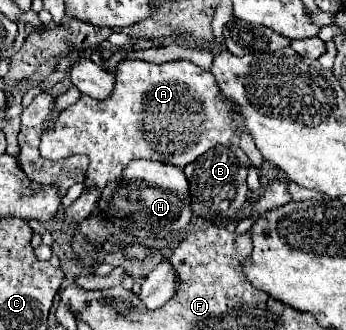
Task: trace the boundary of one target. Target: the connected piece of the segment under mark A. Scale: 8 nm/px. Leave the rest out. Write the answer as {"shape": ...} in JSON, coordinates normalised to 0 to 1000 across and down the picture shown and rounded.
{"shape":[[[370,179],[358,191],[341,191],[335,203],[335,264],[324,288],[301,306],[272,306],[266,294],[237,288],[208,324],[185,330],[162,379],[121,409],[116,464],[121,476],[150,488],[202,476],[214,464],[254,470],[260,506],[243,561],[249,567],[277,561],[289,573],[301,573],[318,548],[341,548],[341,536],[353,536],[353,518],[387,482],[445,482],[462,494],[538,506],[543,494],[566,488],[578,470],[590,470],[601,452],[624,439],[688,439],[717,470],[723,500],[751,512],[757,470],[734,445],[734,427],[711,409],[688,415],[676,403],[676,385],[665,385],[659,342],[671,324],[676,318],[636,288],[618,233],[549,185],[497,185],[497,191],[451,197],[428,185]]]}

